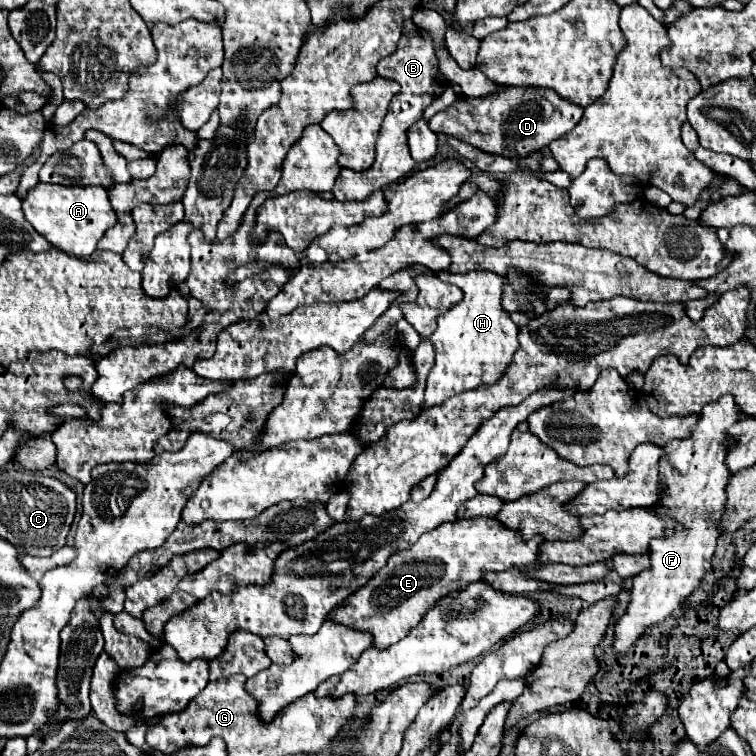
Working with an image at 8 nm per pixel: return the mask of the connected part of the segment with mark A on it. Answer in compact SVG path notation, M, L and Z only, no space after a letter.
M39 182L27 190L27 196L23 198L23 214L53 246L81 256L91 256L105 230L117 222L103 186L57 186Z

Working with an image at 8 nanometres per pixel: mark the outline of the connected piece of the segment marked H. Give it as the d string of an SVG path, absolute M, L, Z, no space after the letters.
M441 270L437 276L443 282L459 286L465 296L455 308L451 308L447 320L443 320L443 314L437 318L437 330L429 336L435 348L435 366L427 376L425 402L421 404L421 412L445 402L445 398L455 394L467 392L481 384L497 382L497 378L501 378L505 372L505 366L513 360L515 350L519 348L519 328L513 324L501 304L503 276L489 270L473 270L467 274Z

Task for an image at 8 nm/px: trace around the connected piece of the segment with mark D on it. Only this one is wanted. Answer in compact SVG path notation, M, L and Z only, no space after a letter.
M503 86L499 92L469 98L459 96L447 110L437 112L429 126L437 134L451 134L467 144L473 144L485 152L501 154L505 158L529 156L545 148L553 138L561 138L581 120L583 108L567 98L561 98L551 88L533 86Z

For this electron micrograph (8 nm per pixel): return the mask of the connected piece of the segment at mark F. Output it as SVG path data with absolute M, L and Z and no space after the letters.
M725 394L705 406L701 420L693 426L687 440L667 442L665 450L669 450L669 458L661 462L661 474L665 474L665 482L669 482L669 498L663 498L657 506L663 504L665 510L669 510L669 516L685 526L685 534L669 534L669 538L653 542L651 568L633 578L631 600L625 614L615 624L611 642L611 650L615 654L627 654L641 640L641 636L645 636L649 626L663 622L679 610L683 602L701 586L703 576L711 570L711 556L719 534L717 526L713 526L705 514L709 514L709 510L721 510L721 502L725 500L725 482L729 480L729 468L725 462L725 440L729 442L729 436L725 434L729 426L741 420L741 416L743 412L735 398Z

